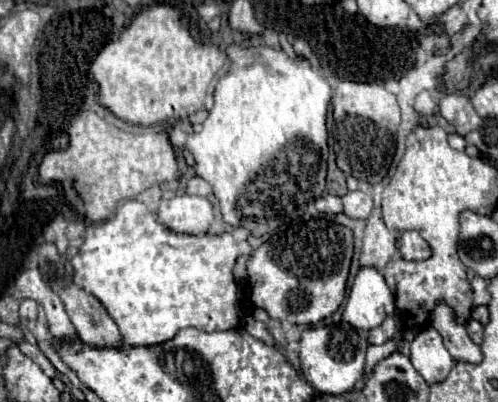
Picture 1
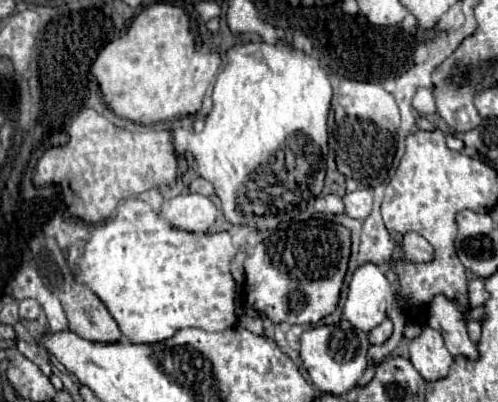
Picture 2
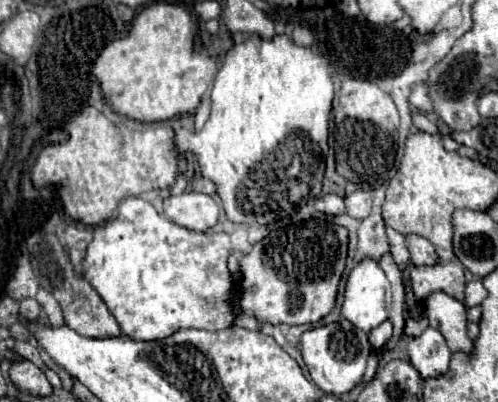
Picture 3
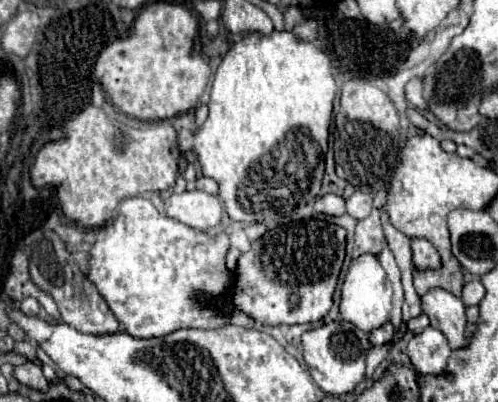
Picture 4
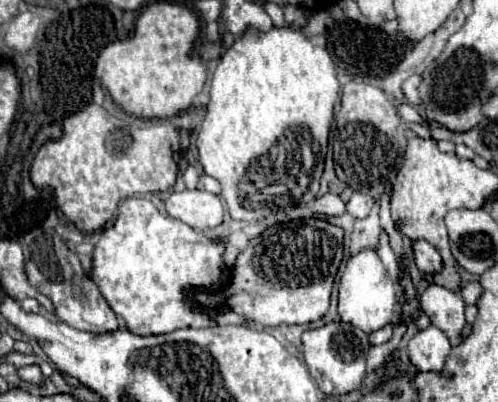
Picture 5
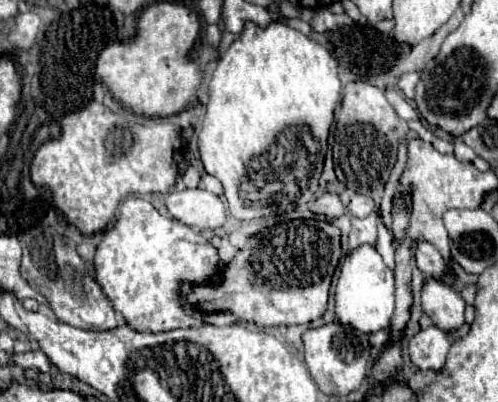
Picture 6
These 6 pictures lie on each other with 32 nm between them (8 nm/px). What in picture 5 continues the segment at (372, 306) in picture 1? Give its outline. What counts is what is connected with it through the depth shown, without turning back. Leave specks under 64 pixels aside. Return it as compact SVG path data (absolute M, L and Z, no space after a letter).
M364 248L350 256L344 274L338 284L338 314L342 322L348 322L362 332L370 334L392 322L394 316L394 282L386 272L380 256L372 248Z

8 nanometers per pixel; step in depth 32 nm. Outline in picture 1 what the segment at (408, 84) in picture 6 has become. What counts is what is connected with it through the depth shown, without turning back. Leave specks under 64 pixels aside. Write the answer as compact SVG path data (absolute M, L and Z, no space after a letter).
M424 90L424 92L420 92L420 94L416 96L414 108L416 108L416 112L418 112L420 116L430 116L430 114L434 112L434 108L436 108L436 102L434 102L432 94Z

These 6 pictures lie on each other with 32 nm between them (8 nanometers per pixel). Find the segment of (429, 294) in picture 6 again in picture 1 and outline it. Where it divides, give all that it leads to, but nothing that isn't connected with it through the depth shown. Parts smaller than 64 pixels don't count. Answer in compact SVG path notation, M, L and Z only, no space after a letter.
M440 300L434 306L430 316L430 326L442 334L444 346L454 356L454 360L464 360L470 364L478 364L482 360L480 346L468 338L466 326L458 322L456 312L446 302Z

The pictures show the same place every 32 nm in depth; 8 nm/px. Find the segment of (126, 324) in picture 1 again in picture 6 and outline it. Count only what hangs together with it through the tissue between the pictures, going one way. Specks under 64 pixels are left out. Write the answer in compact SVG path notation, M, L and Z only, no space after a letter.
M128 198L112 230L96 248L94 272L102 292L132 328L138 332L166 332L174 328L202 326L204 322L184 314L180 284L202 284L218 274L218 254L212 244L190 226L164 218L144 198Z

